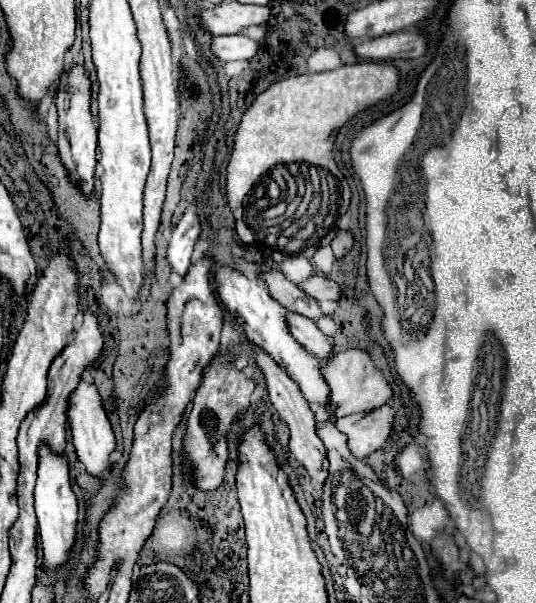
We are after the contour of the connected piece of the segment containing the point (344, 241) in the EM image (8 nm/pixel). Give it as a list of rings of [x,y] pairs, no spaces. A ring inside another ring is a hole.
[[[340,231],[340,233],[334,237],[334,241],[332,241],[334,255],[336,255],[338,259],[344,257],[344,255],[352,249],[352,245],[354,245],[354,235],[352,235],[350,231]]]

